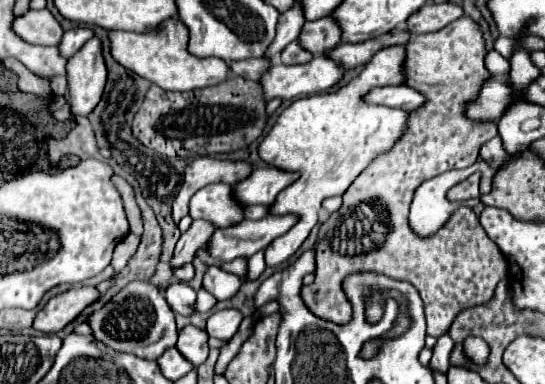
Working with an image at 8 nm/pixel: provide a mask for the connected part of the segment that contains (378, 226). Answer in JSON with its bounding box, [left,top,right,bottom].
[302,16,508,338]

